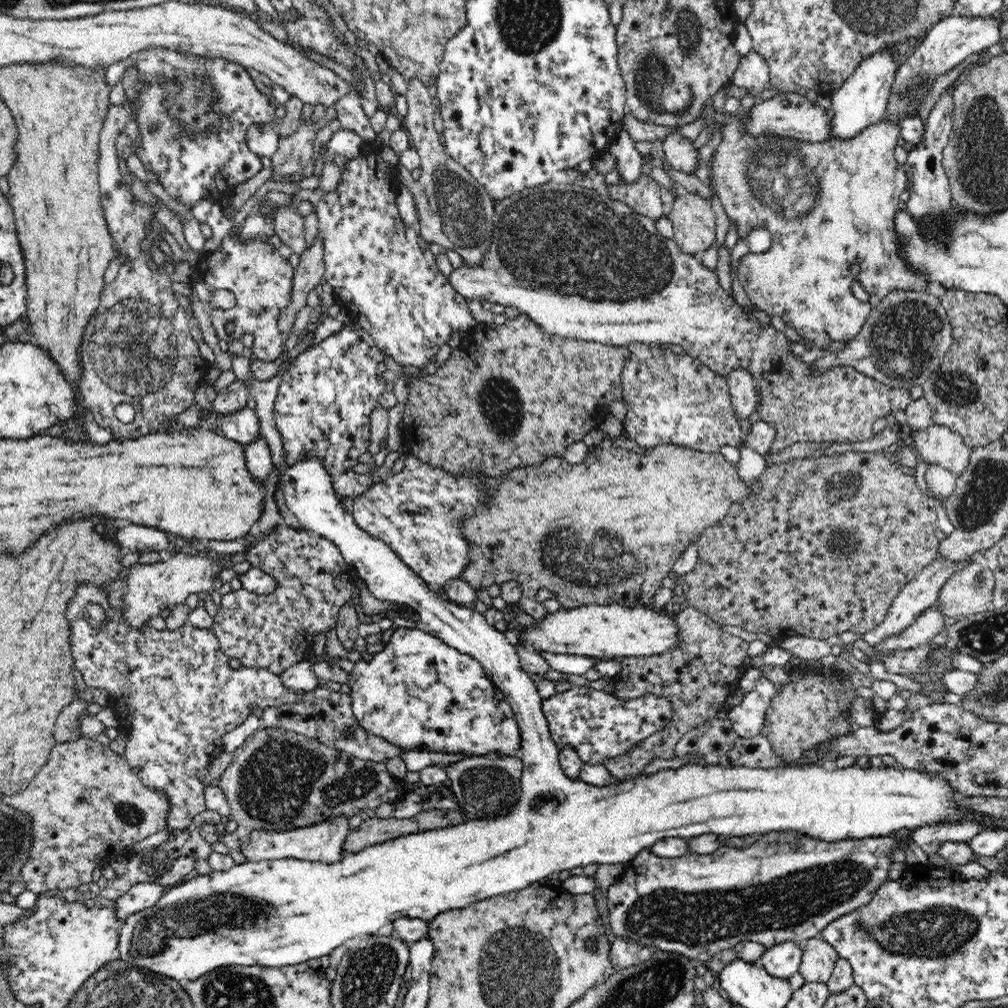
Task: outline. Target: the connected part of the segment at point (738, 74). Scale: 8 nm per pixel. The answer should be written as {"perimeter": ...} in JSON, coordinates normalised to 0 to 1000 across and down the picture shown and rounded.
{"perimeter":[[[748,50],[736,55],[728,70],[726,82],[739,87],[748,99],[753,97],[755,100],[756,91],[763,85],[763,67],[758,57]]]}

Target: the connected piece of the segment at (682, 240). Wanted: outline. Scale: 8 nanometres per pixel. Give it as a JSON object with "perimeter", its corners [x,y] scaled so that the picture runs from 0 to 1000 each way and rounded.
{"perimeter":[[[677,189],[671,194],[664,212],[668,240],[676,250],[688,253],[700,249],[710,238],[710,221],[704,198],[692,191]]]}

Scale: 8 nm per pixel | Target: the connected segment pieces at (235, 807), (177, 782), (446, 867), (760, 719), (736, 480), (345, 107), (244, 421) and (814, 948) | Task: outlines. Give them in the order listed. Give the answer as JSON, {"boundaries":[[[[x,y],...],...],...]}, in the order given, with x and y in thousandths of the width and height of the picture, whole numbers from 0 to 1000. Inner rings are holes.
{"boundaries":[[[[276,722],[255,724],[238,742],[232,746],[232,752],[218,771],[216,779],[222,785],[227,798],[227,813],[233,813],[235,822],[224,831],[222,837],[227,842],[240,845],[242,831],[252,824],[282,825],[310,819],[329,811],[359,810],[362,803],[371,804],[377,798],[385,796],[391,799],[399,795],[406,785],[400,775],[388,770],[381,756],[356,754],[343,746],[323,741],[315,734]]],[[[93,579],[79,580],[75,585],[75,589],[71,592],[69,598],[66,601],[66,612],[70,616],[70,642],[72,652],[74,655],[74,663],[82,669],[83,677],[86,681],[91,683],[103,683],[107,685],[108,695],[107,700],[110,700],[113,705],[118,709],[119,721],[129,725],[129,735],[125,737],[125,746],[123,751],[130,758],[131,764],[135,766],[135,769],[139,772],[142,780],[149,782],[152,786],[158,786],[162,788],[167,796],[167,810],[165,815],[165,823],[167,823],[168,831],[173,831],[177,826],[189,821],[189,817],[192,816],[192,812],[197,811],[198,806],[204,804],[204,792],[203,782],[204,780],[196,773],[196,764],[201,761],[206,761],[212,754],[212,751],[221,743],[221,730],[225,727],[238,721],[247,710],[251,708],[251,701],[255,700],[262,704],[263,702],[273,701],[276,699],[283,699],[288,697],[295,697],[301,693],[301,688],[298,686],[284,683],[279,678],[278,672],[272,668],[262,665],[261,663],[244,662],[240,659],[231,657],[220,646],[217,645],[217,635],[215,631],[208,624],[197,624],[185,617],[178,625],[168,626],[155,625],[152,623],[144,623],[140,626],[135,624],[129,624],[123,616],[123,608],[121,608],[121,602],[113,605],[107,599],[106,586],[103,584],[97,584]],[[87,598],[93,598],[99,600],[103,604],[104,617],[99,617],[99,621],[93,623],[87,616],[83,614],[83,604]]],[[[304,455],[296,457],[293,461],[285,463],[281,468],[281,493],[286,505],[295,513],[295,516],[300,519],[301,524],[306,528],[314,530],[317,533],[325,535],[334,543],[340,555],[345,562],[351,565],[353,572],[358,572],[364,579],[366,586],[375,593],[375,595],[385,595],[385,597],[394,597],[398,601],[409,601],[412,603],[413,609],[416,610],[417,616],[414,617],[414,623],[422,628],[428,629],[437,635],[439,635],[444,641],[452,643],[454,647],[459,647],[471,653],[479,659],[479,662],[485,670],[489,671],[491,680],[497,686],[497,688],[507,698],[508,705],[512,708],[512,715],[516,719],[516,729],[518,729],[518,742],[516,742],[515,752],[520,755],[518,768],[518,790],[512,796],[510,802],[502,809],[490,811],[484,813],[474,813],[463,811],[462,814],[445,819],[442,821],[429,822],[424,824],[412,825],[406,828],[401,828],[389,833],[364,839],[361,843],[355,846],[343,846],[341,853],[335,857],[321,857],[319,855],[308,855],[306,853],[295,853],[294,851],[280,851],[277,853],[260,853],[259,855],[245,854],[244,857],[238,857],[225,863],[224,865],[212,864],[204,868],[192,867],[190,870],[182,873],[174,879],[168,879],[167,883],[159,890],[159,893],[141,903],[131,905],[125,909],[123,915],[120,916],[118,924],[117,942],[119,951],[125,956],[135,957],[137,960],[151,963],[173,971],[178,972],[196,972],[198,968],[206,966],[208,962],[218,961],[236,957],[239,959],[247,959],[256,957],[259,959],[278,960],[291,956],[298,956],[310,952],[310,950],[317,950],[317,948],[325,948],[331,940],[339,938],[339,937],[347,937],[354,932],[372,928],[381,917],[390,916],[399,910],[418,911],[419,913],[429,913],[437,905],[446,903],[446,901],[462,901],[464,897],[480,893],[492,887],[504,887],[504,885],[512,885],[526,879],[539,872],[541,869],[546,869],[548,865],[558,865],[558,863],[565,863],[571,860],[581,860],[585,857],[619,857],[623,856],[631,850],[631,847],[639,841],[647,841],[654,833],[659,833],[667,830],[688,832],[688,830],[697,827],[714,827],[718,829],[740,829],[744,827],[751,829],[758,825],[774,825],[774,823],[792,823],[796,827],[812,831],[812,833],[837,833],[837,831],[861,831],[861,829],[879,829],[885,827],[889,823],[901,821],[907,823],[909,819],[919,819],[919,817],[929,817],[929,815],[937,815],[937,813],[950,813],[956,810],[975,810],[975,807],[956,807],[952,803],[948,803],[946,793],[949,788],[944,782],[934,774],[931,770],[920,768],[909,764],[897,763],[893,760],[863,761],[855,763],[846,761],[845,759],[835,764],[829,764],[823,760],[815,761],[774,761],[773,763],[757,763],[757,762],[742,762],[737,760],[724,760],[722,762],[716,759],[696,759],[693,756],[687,758],[678,758],[671,764],[654,764],[649,770],[632,770],[622,774],[615,775],[613,780],[586,780],[575,774],[564,774],[560,768],[559,762],[555,758],[555,743],[548,735],[544,716],[541,714],[538,705],[538,694],[533,684],[533,679],[526,672],[528,669],[522,667],[517,662],[516,650],[512,642],[502,634],[498,624],[493,621],[488,621],[482,616],[482,612],[477,607],[472,607],[465,604],[461,600],[448,598],[446,595],[441,595],[438,592],[433,584],[425,581],[421,575],[417,573],[407,563],[404,563],[399,555],[387,544],[383,539],[375,536],[372,532],[365,530],[359,526],[352,517],[351,510],[343,508],[340,497],[337,492],[331,487],[329,482],[330,474],[325,469],[321,461],[315,455]]],[[[754,671],[748,683],[741,688],[734,698],[723,703],[722,714],[735,732],[748,732],[756,728],[760,706],[766,693],[773,688],[774,682],[774,679]]],[[[602,431],[597,432],[597,437],[583,446],[577,458],[565,460],[559,455],[559,451],[543,454],[533,464],[530,462],[516,463],[503,468],[498,472],[498,478],[489,490],[489,495],[485,498],[484,504],[474,508],[472,512],[459,516],[459,529],[467,536],[467,556],[460,564],[456,573],[460,574],[468,583],[481,583],[487,579],[497,579],[502,576],[512,576],[518,582],[518,589],[514,601],[526,610],[530,616],[538,614],[544,609],[542,603],[532,593],[532,588],[536,584],[544,585],[546,591],[556,598],[557,603],[566,604],[575,601],[594,599],[603,601],[609,598],[617,601],[643,602],[649,601],[649,591],[657,583],[657,575],[670,569],[668,564],[670,557],[675,555],[675,550],[681,546],[684,540],[690,540],[694,531],[702,523],[713,519],[714,516],[722,512],[724,504],[728,499],[737,497],[742,491],[749,489],[753,480],[751,474],[738,478],[732,470],[732,459],[720,457],[718,451],[711,448],[696,448],[688,446],[684,442],[673,440],[653,440],[647,444],[639,444],[637,449],[633,449],[611,441],[609,435]]],[[[354,91],[345,92],[340,98],[332,103],[334,117],[339,128],[345,128],[357,134],[361,141],[371,141],[374,132],[367,124],[367,115],[361,112],[359,107],[358,95]]],[[[246,404],[236,406],[223,414],[218,412],[214,414],[210,411],[207,417],[219,425],[220,432],[242,443],[251,439],[256,434],[260,434],[256,410]]],[[[813,930],[802,932],[796,939],[797,947],[793,964],[798,968],[799,974],[820,976],[832,951],[829,941]]]]}

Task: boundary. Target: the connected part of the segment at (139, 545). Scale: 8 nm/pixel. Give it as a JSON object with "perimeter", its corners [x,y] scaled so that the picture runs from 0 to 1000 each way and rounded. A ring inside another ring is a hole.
{"perimeter":[[[125,522],[117,527],[116,539],[123,547],[139,546],[139,548],[151,548],[151,546],[166,546],[167,533],[164,527],[145,522]]]}

